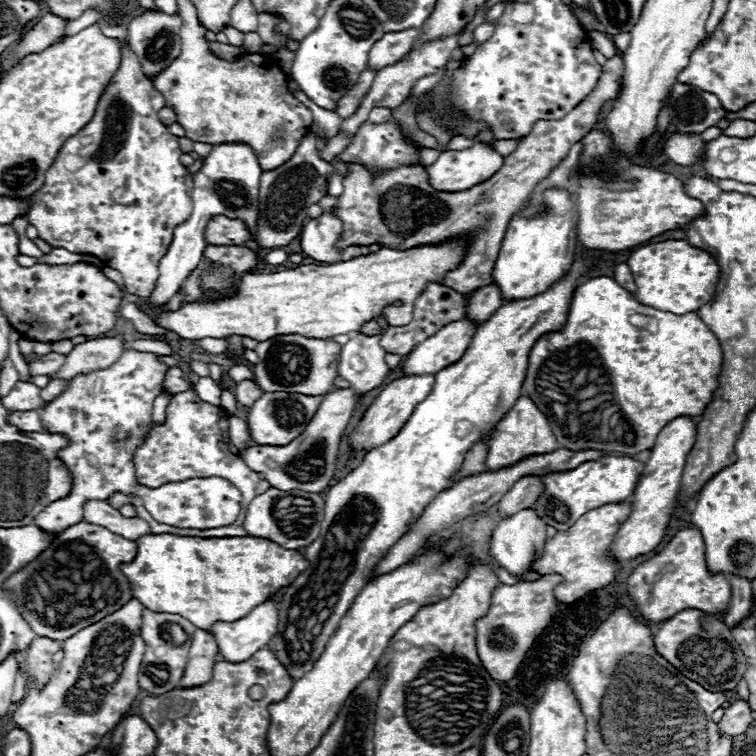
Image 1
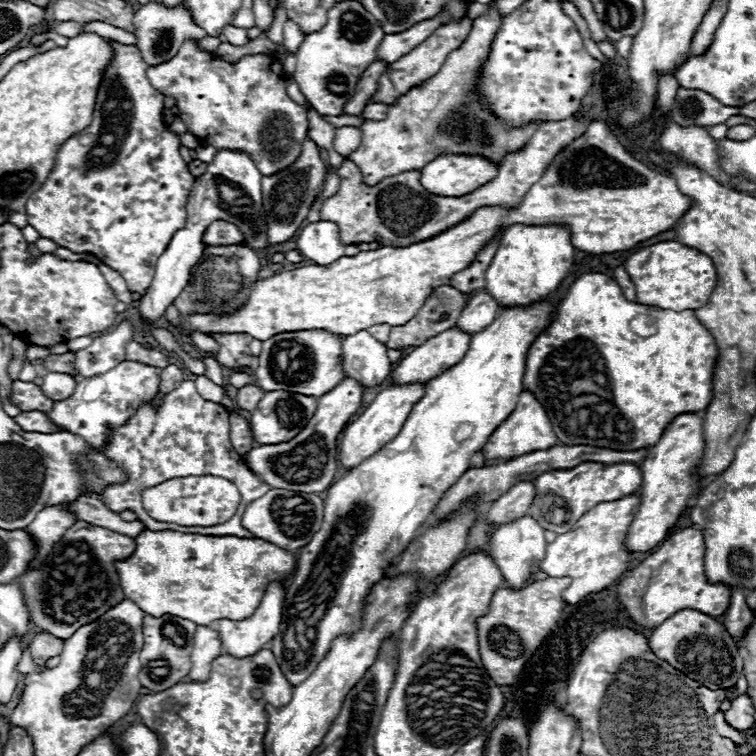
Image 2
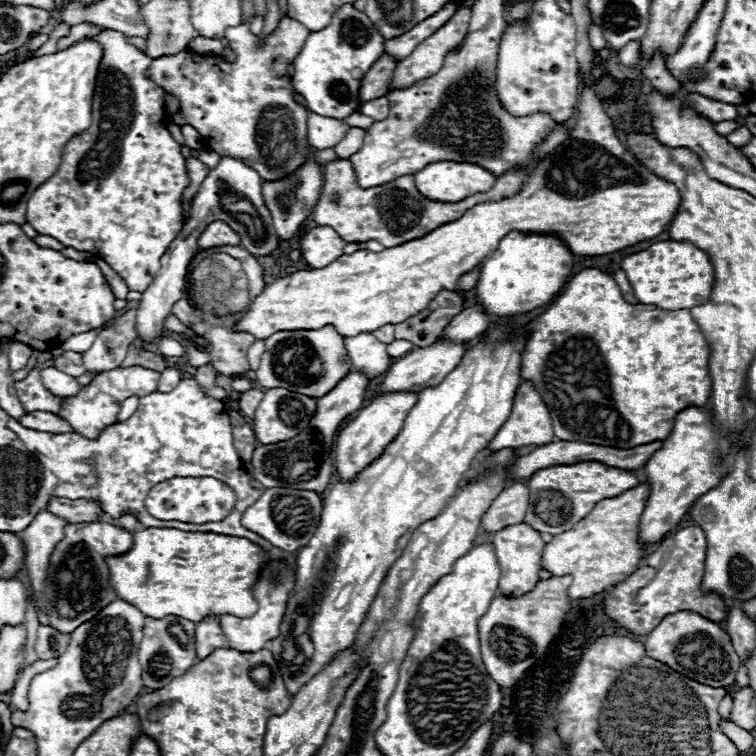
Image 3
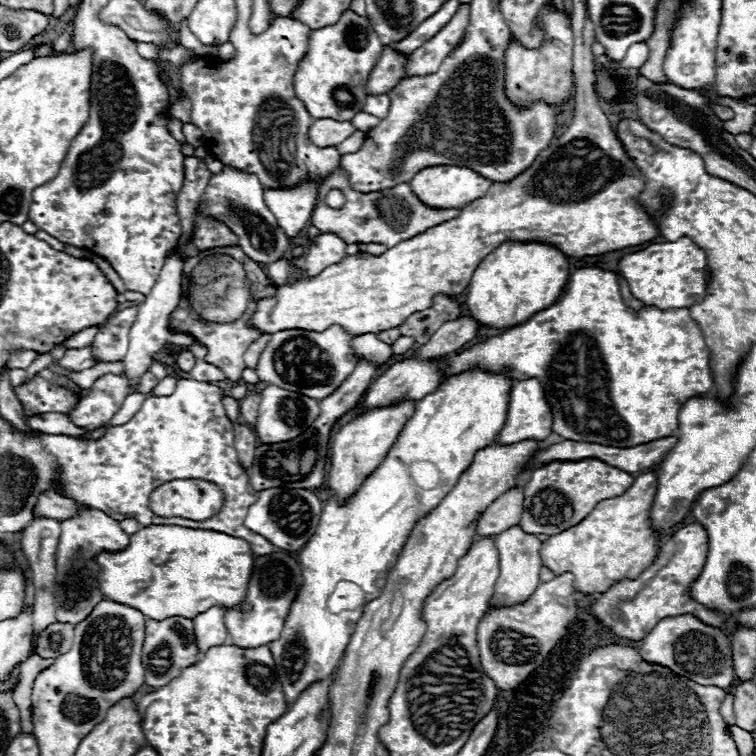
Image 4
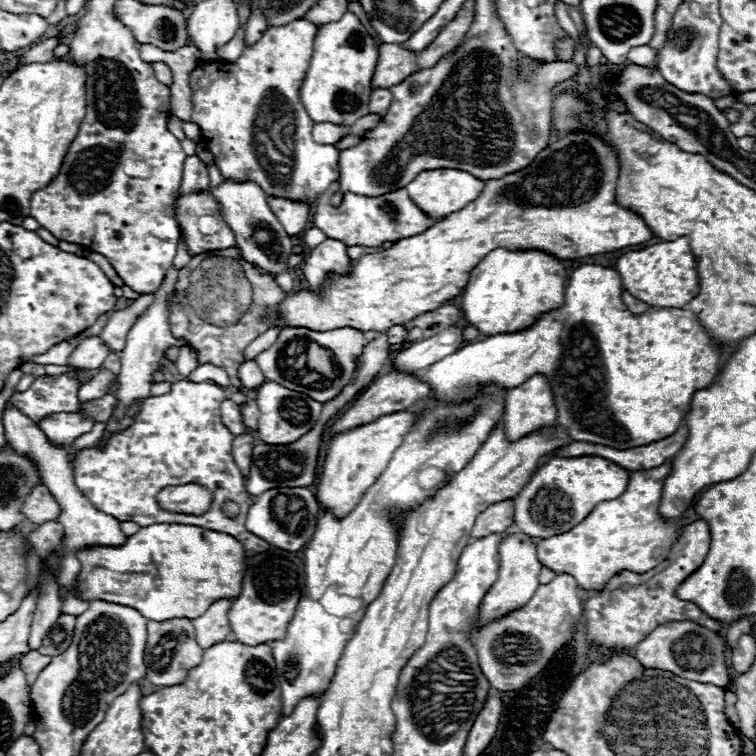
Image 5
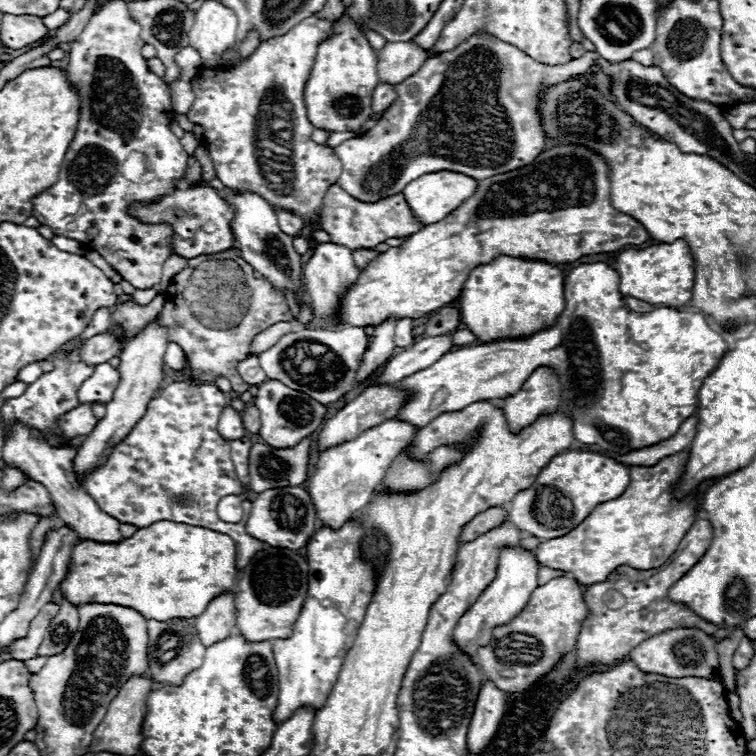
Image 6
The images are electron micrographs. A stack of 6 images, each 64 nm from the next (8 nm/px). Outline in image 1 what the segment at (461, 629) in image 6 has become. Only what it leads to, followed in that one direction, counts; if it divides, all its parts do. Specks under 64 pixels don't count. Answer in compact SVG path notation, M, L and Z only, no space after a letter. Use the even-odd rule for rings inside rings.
M526 508L498 522L490 538L490 556L498 566L508 570L512 576L522 576L524 572L530 572L532 562L542 556L544 544L546 544L546 524L542 518L536 516L532 508Z

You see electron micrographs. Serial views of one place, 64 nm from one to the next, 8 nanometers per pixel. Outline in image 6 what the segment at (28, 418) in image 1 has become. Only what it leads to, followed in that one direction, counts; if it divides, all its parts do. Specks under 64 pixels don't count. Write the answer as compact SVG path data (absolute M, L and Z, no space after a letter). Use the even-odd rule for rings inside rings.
M80 404L76 406L74 410L70 410L68 414L62 416L60 420L60 426L64 430L64 436L70 438L70 436L86 436L94 426L96 426L96 416L92 412L92 404Z

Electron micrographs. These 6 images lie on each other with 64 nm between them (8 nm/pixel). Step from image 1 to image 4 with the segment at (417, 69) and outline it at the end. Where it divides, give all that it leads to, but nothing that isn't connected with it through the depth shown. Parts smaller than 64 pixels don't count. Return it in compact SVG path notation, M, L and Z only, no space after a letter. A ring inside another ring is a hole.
M462 4L460 10L454 14L454 18L424 46L420 46L414 54L410 54L408 66L406 66L406 76L416 76L416 74L432 74L438 70L440 62L462 42L468 26L468 4Z

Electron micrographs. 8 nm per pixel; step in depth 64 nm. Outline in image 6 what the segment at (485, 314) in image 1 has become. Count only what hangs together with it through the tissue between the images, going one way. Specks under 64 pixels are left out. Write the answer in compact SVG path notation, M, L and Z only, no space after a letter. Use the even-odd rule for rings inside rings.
M452 334L424 338L412 344L410 348L398 352L396 356L392 356L370 384L372 386L396 384L408 374L414 374L416 370L424 370L424 366L430 366L432 362L436 362L436 358L444 356L448 350L452 350Z

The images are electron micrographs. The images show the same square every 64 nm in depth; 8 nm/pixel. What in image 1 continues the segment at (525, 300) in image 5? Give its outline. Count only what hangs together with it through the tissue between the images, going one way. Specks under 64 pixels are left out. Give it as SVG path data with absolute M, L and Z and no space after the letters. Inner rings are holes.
M546 190L544 202L548 204L548 210L538 218L522 218L520 212L510 220L494 270L492 270L492 282L498 286L502 300L510 302L512 298L534 298L536 294L544 294L548 286L556 284L572 266L572 260L576 256L576 208L574 208L574 196L570 196L564 190Z

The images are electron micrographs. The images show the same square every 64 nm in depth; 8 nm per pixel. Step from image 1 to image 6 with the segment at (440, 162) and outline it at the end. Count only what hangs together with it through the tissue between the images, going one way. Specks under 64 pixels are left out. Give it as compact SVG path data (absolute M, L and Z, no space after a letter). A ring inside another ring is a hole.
M440 170L440 172L432 172L432 174L424 174L416 180L412 180L404 190L404 198L406 204L410 206L414 218L422 224L434 224L438 220L442 220L444 216L448 216L452 210L456 210L466 198L470 198L476 190L476 180L460 174L460 172L448 172L448 170Z

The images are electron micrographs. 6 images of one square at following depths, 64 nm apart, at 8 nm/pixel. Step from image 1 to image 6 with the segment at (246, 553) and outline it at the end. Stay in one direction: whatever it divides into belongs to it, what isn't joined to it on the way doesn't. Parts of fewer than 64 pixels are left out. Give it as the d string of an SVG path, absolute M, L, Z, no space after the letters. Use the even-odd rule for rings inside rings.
M160 520L148 528L138 528L134 536L124 538L122 542L104 544L94 540L80 540L72 550L68 574L60 582L60 592L74 606L118 604L134 608L144 618L158 622L166 622L168 618L196 618L204 612L204 608L212 598L228 590L234 592L238 574L234 558L236 558L236 546L232 538L228 538L226 534L200 526Z

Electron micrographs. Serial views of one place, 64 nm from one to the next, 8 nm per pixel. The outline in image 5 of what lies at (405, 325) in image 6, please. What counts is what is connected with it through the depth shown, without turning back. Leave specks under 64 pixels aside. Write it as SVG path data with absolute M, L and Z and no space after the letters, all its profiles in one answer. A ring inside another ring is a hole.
M396 324L396 326L392 326L388 330L388 342L390 344L402 344L406 338L408 338L408 332L406 332L406 328L402 324Z

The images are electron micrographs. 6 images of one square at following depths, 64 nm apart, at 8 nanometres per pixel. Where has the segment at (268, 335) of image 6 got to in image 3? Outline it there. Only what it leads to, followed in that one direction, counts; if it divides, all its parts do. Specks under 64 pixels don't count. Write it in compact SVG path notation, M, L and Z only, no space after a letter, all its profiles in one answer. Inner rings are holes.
M256 340L248 351L248 361L251 370L255 371L259 367L260 356L262 356L262 352L264 352L264 340Z

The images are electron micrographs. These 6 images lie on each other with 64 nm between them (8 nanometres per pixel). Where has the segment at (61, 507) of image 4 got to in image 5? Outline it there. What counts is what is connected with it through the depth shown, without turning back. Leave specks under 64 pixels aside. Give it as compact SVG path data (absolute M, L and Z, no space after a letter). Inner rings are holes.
M38 484L24 498L22 514L34 524L42 524L42 522L48 522L48 520L56 520L58 514L60 514L60 508L58 508L54 496L48 492L48 488Z

